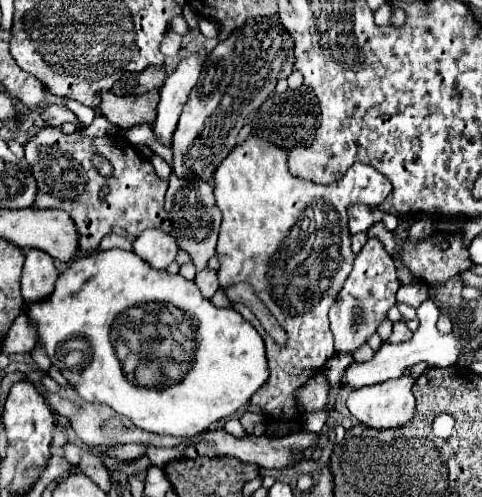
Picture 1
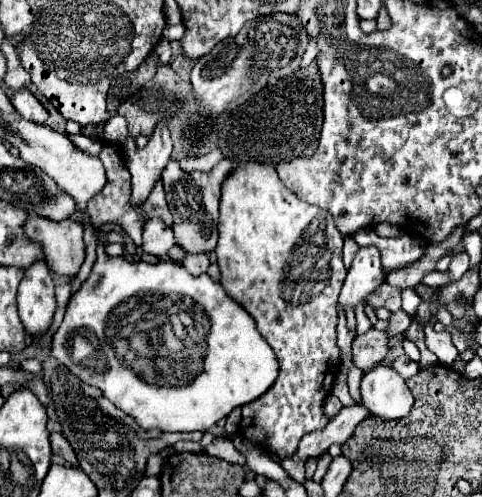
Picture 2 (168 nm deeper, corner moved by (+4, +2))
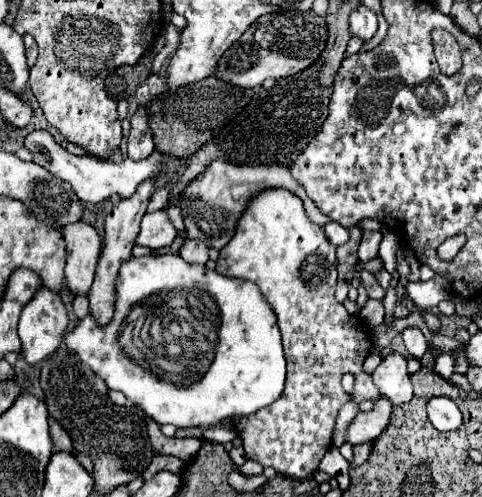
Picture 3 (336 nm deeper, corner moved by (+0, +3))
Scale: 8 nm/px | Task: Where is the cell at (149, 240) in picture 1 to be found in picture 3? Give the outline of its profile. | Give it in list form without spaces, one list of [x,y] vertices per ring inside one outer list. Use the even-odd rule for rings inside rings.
[[[155,210],[155,212],[147,212],[147,216],[143,216],[137,244],[149,246],[149,248],[165,248],[173,242],[175,236],[177,236],[177,230],[171,224],[167,212]]]

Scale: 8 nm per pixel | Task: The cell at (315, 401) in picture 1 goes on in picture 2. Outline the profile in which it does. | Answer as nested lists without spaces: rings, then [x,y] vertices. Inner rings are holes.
[[[369,329],[365,335],[357,335],[353,341],[353,365],[363,373],[373,369],[389,351],[387,347],[389,333]]]

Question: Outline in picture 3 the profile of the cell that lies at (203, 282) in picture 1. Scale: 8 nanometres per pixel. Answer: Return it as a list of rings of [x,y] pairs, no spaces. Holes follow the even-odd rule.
[[[189,238],[183,242],[181,250],[179,250],[179,256],[187,262],[195,262],[195,264],[205,264],[209,260],[209,250],[207,250],[207,244],[203,244],[203,240],[195,240],[195,238]]]

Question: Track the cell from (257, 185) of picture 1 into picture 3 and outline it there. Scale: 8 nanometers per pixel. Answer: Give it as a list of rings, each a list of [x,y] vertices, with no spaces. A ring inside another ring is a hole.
[[[263,192],[251,200],[251,208],[239,220],[239,228],[227,246],[221,248],[217,258],[217,272],[229,278],[249,280],[259,286],[261,294],[271,304],[277,314],[279,328],[283,334],[283,350],[287,358],[287,382],[281,398],[251,416],[233,418],[233,426],[243,440],[243,450],[249,460],[259,462],[263,468],[275,468],[277,474],[289,478],[307,478],[317,472],[317,466],[325,452],[331,448],[331,432],[335,426],[335,418],[339,408],[355,400],[357,404],[363,400],[379,400],[381,392],[373,384],[371,374],[363,370],[365,358],[371,354],[373,340],[371,328],[361,324],[357,316],[351,316],[343,304],[335,300],[335,282],[337,282],[337,258],[335,246],[323,234],[321,226],[315,226],[303,208],[303,202],[293,192]],[[351,372],[355,376],[353,392],[345,392],[341,386],[343,374]]]

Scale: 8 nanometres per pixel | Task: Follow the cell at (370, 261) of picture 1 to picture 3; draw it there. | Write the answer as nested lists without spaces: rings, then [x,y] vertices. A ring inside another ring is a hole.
[[[363,232],[361,242],[359,242],[359,260],[367,262],[377,258],[377,250],[379,250],[379,242],[381,242],[381,234],[379,232]]]

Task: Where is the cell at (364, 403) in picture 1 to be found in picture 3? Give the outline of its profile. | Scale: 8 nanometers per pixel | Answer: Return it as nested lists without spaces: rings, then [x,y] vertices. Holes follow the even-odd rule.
[[[391,352],[383,358],[383,362],[373,372],[373,382],[393,404],[405,404],[413,396],[407,358],[399,352]]]

